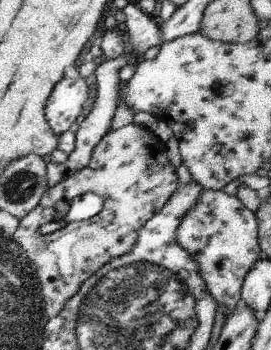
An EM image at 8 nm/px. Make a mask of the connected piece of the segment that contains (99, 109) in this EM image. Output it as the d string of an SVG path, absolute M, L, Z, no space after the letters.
M125 40L124 54L117 57L106 59L100 64L96 65L92 76L92 83L95 89L95 93L92 95L90 102L88 103L89 109L86 114L82 114L78 122L74 125L74 144L73 150L67 154L67 159L64 161L64 167L68 173L79 171L88 164L92 149L97 145L97 142L101 137L110 130L111 120L114 116L116 106L119 104L121 82L119 81L119 69L124 65L127 65L127 59L132 52L132 45L129 41Z

